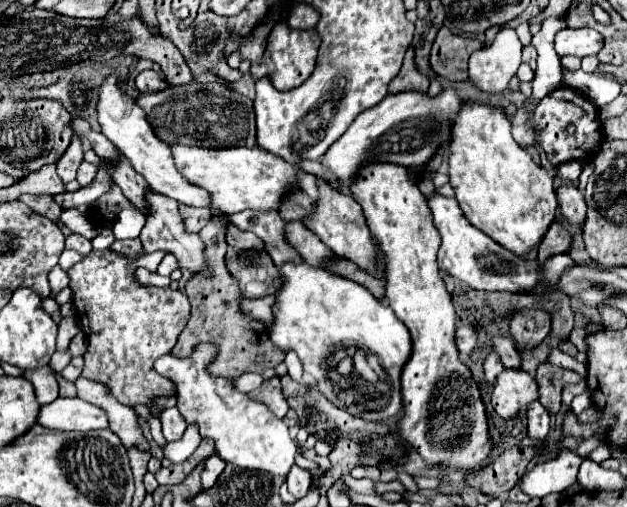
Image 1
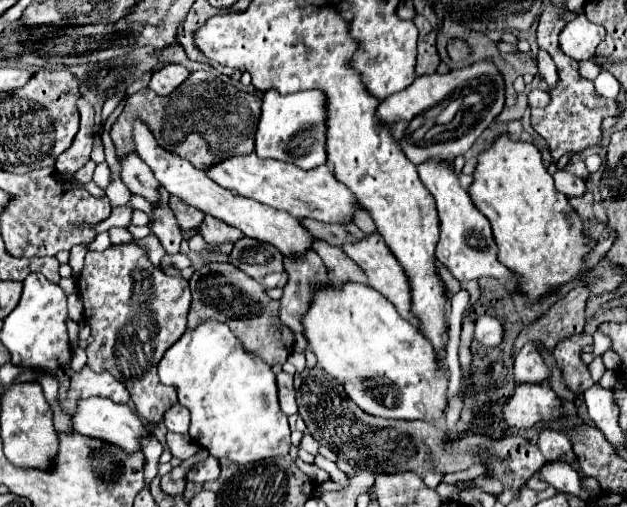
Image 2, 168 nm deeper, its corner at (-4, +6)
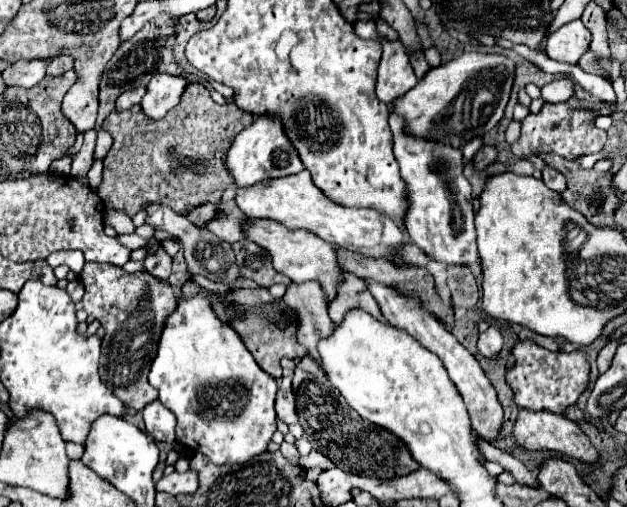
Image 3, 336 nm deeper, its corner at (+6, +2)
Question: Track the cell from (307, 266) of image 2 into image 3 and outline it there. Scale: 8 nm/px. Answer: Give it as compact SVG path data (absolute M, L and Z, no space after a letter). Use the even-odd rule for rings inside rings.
M312 281L302 285L292 283L284 295L284 303L296 307L296 313L300 313L300 331L298 331L300 343L308 349L310 357L320 359L318 341L330 337L334 331L320 285Z

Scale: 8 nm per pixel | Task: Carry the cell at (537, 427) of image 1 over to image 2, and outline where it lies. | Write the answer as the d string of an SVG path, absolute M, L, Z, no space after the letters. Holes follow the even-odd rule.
M542 427L538 433L538 439L536 439L536 445L548 461L550 459L574 459L572 445L564 431L554 431L550 427Z

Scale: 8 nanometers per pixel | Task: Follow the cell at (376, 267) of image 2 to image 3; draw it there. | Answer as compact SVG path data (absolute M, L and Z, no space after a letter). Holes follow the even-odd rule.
M368 283L368 289L374 295L374 299L378 301L382 315L390 321L392 327L406 331L420 345L424 345L428 351L432 351L434 355L440 357L452 383L458 387L458 391L468 407L468 413L470 413L470 419L472 419L476 433L482 439L486 439L488 443L494 443L498 439L502 423L504 423L504 411L502 411L502 405L496 397L496 389L492 387L492 383L484 375L478 361L458 343L458 339L442 323L436 323L436 319L432 319L432 315L428 315L420 307L420 303L416 303L416 299L408 299L408 295L396 295L396 291L392 291L392 287L380 287L380 283Z

